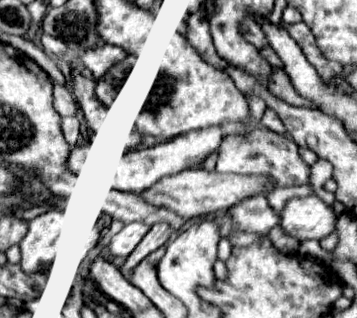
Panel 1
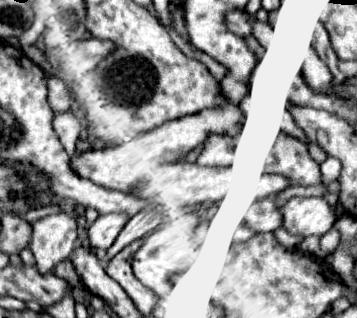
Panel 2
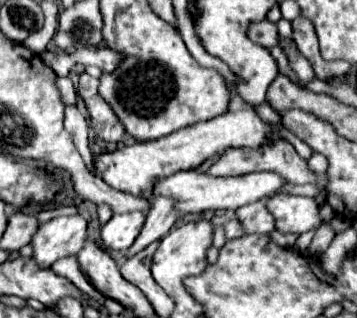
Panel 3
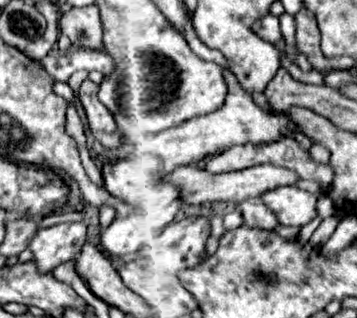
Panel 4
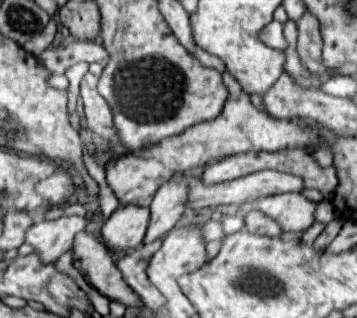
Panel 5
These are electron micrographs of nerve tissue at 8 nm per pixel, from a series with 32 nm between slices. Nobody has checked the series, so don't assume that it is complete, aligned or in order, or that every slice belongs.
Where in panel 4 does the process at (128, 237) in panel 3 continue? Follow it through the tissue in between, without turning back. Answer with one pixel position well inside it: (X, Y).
(123, 238)

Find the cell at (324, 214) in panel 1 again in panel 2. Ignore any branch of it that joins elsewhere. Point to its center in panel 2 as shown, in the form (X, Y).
(304, 216)

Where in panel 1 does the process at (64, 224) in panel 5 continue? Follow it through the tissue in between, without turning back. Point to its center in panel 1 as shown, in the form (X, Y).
(48, 236)

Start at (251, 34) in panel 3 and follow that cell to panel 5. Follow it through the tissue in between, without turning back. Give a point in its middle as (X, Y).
(273, 36)

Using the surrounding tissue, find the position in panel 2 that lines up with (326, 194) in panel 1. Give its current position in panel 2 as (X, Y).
(329, 194)

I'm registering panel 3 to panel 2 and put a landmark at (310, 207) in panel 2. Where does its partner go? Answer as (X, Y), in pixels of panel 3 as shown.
(298, 206)

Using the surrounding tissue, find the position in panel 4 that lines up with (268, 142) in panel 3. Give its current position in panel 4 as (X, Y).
(268, 136)

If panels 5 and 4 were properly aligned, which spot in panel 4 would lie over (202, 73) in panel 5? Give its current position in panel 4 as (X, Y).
(202, 67)

